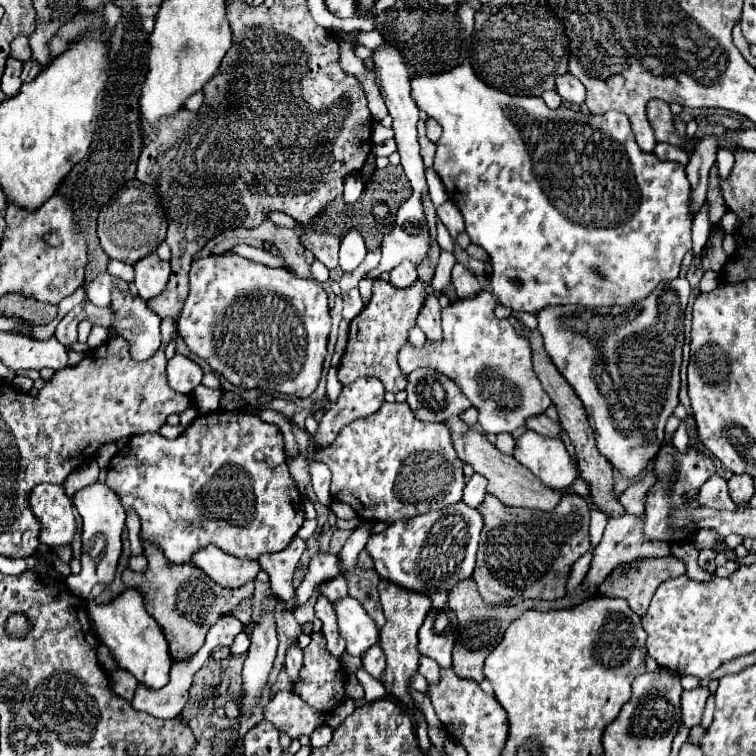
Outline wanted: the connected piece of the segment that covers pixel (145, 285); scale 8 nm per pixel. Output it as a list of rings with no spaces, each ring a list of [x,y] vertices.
[[[152,252],[134,264],[134,276],[138,296],[142,296],[142,300],[148,302],[166,288],[170,276],[170,262],[160,260],[158,254]]]

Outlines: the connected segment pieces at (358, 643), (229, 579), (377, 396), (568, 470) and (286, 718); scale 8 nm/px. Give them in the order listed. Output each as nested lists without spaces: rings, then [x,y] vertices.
[[[352,596],[334,602],[334,612],[338,618],[340,636],[346,640],[346,652],[352,656],[362,656],[372,644],[378,642],[378,628]]]
[[[204,546],[194,552],[192,564],[202,568],[214,582],[226,588],[240,588],[256,578],[260,566],[256,560],[242,560],[228,556],[216,546]]]
[[[358,378],[354,384],[344,386],[338,400],[330,404],[318,422],[314,434],[316,448],[332,444],[344,426],[374,414],[384,402],[382,382],[376,378]]]
[[[526,430],[516,440],[512,456],[534,472],[534,476],[548,488],[568,488],[578,478],[576,466],[560,438],[540,436]]]
[[[278,692],[264,706],[264,718],[290,738],[312,734],[324,722],[320,712],[314,712],[314,708],[310,708],[292,692]]]

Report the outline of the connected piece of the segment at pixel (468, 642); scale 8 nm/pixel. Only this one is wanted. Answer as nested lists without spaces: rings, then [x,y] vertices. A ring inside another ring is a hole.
[[[472,578],[460,580],[458,584],[454,584],[454,588],[450,588],[450,600],[448,600],[448,606],[458,616],[458,634],[456,634],[456,644],[452,648],[454,670],[462,678],[482,682],[484,680],[482,664],[486,660],[486,654],[490,654],[490,648],[494,648],[494,644],[500,642],[508,624],[512,624],[524,610],[538,608],[538,604],[540,604],[538,600],[524,600],[518,604],[512,604],[512,602],[508,602],[508,604],[486,604],[482,600],[482,596],[478,594],[478,588],[476,588]]]

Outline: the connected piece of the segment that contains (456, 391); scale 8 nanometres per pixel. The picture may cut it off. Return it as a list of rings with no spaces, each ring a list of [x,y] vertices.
[[[434,368],[410,372],[406,394],[414,414],[426,422],[444,422],[446,416],[462,414],[472,406],[462,390]]]

